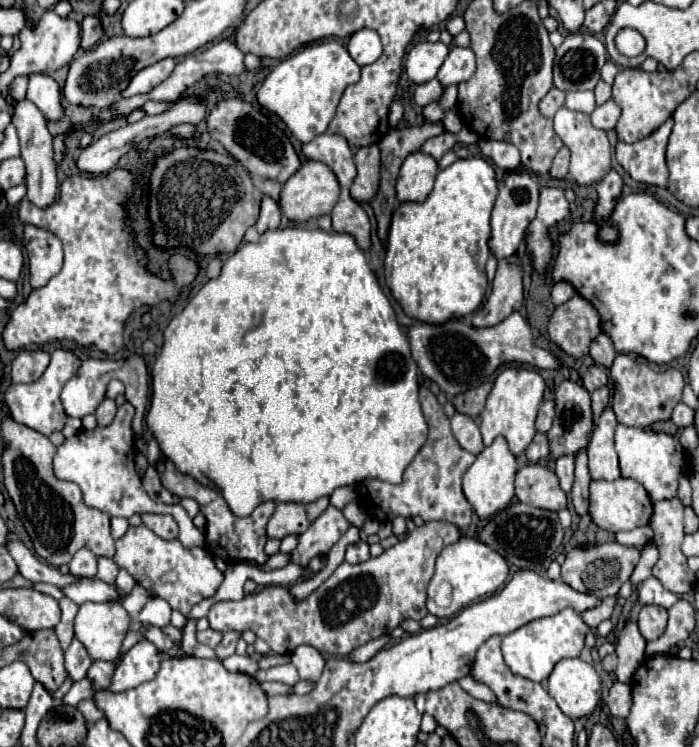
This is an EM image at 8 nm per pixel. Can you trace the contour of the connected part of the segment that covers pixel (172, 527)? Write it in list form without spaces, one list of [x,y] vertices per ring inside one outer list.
[[[145,513],[141,515],[143,525],[147,529],[151,529],[155,535],[159,535],[161,539],[175,539],[177,537],[177,523],[171,515],[151,515]]]

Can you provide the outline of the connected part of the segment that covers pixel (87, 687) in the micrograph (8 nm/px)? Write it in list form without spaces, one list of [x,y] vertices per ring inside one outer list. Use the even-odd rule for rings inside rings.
[[[85,677],[85,679],[73,683],[73,687],[69,689],[69,693],[63,697],[63,703],[67,703],[67,705],[77,705],[77,703],[83,701],[83,699],[91,699],[95,693],[97,693],[97,689],[93,687],[93,681]]]

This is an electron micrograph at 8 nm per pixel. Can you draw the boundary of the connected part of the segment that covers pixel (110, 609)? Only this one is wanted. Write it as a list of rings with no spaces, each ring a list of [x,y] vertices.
[[[117,603],[79,605],[75,617],[75,637],[85,645],[93,661],[115,661],[129,631],[129,613]]]

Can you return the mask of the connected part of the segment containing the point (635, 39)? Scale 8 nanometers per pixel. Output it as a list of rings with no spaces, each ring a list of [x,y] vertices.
[[[621,29],[617,33],[617,37],[615,37],[615,45],[617,45],[617,49],[619,49],[621,55],[625,55],[625,57],[637,57],[637,55],[641,55],[645,51],[647,41],[635,29]]]

